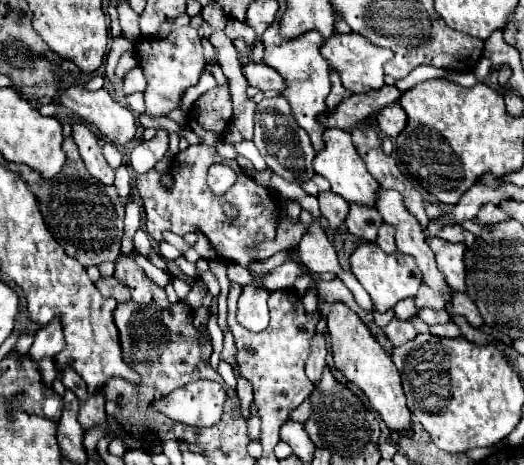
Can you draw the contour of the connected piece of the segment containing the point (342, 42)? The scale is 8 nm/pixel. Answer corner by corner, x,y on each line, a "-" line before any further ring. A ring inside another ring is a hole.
332,34
330,38
324,40
320,54
330,62
330,68
340,72
342,84
344,88
348,88
352,94
360,94
360,92
368,92
374,88
382,88
384,86
384,62
392,58
392,52
388,48
378,48
372,42
364,40
360,34

